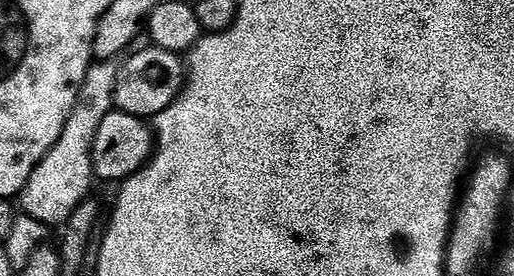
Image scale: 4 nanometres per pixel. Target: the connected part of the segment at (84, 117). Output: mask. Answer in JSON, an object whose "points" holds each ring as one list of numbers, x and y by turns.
{"points":[[100,59,92,62,85,73,85,81,81,85,81,93,77,93,77,105,73,105,73,113,69,113,69,121,65,121,65,129,61,129,61,137,45,153,45,157,33,169,29,181,17,196,18,206,31,219,44,223,47,227,58,228,81,205,84,199,92,194,93,184,93,141,97,137,97,129,101,129,101,121,115,105,115,86,119,72,119,59]]}

